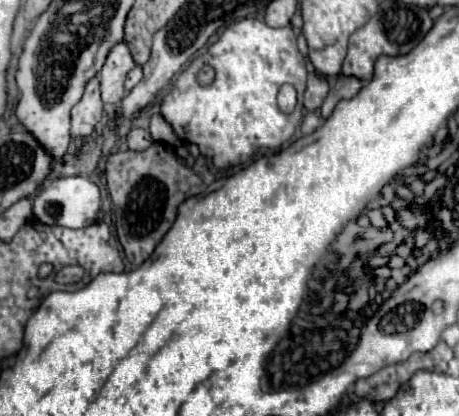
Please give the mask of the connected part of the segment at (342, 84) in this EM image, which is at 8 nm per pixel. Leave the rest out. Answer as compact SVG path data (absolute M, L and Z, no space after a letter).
M339 74L335 88L329 92L329 96L325 98L325 104L321 106L321 116L329 118L331 112L333 112L333 108L337 106L337 102L345 100L345 98L353 98L361 90L361 86L363 86L363 82L359 78Z

